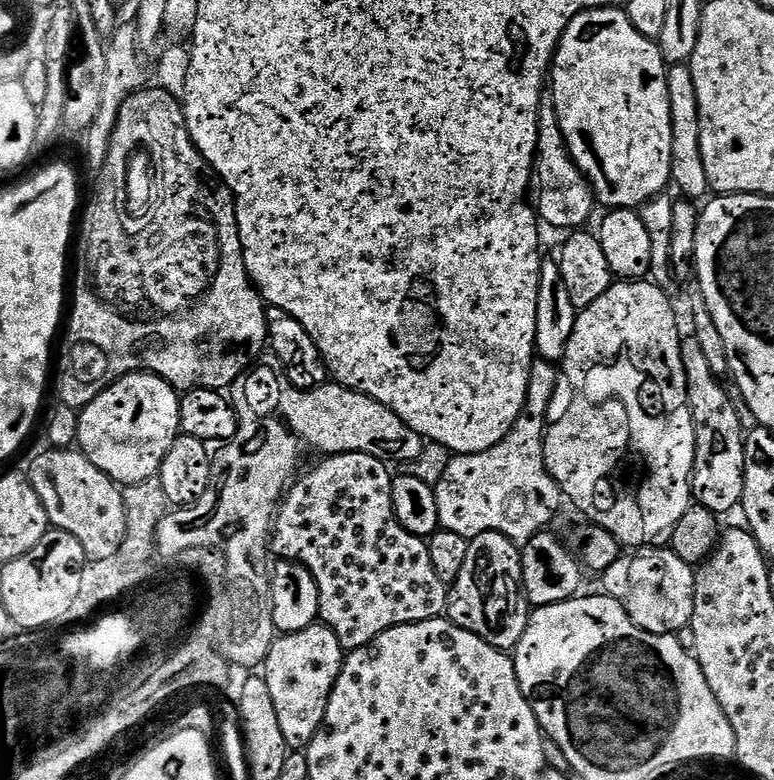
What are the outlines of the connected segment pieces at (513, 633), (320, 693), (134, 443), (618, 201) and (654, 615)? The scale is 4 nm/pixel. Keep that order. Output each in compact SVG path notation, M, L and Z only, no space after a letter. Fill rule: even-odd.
M501 532L478 534L468 541L466 562L448 593L447 619L462 626L462 630L470 630L470 634L478 634L490 646L515 649L522 634L526 634L530 615L530 605L524 596L520 554L518 545Z
M319 622L306 626L306 630L277 635L276 641L270 646L270 654L262 665L262 675L274 701L282 738L286 738L289 749L307 749L314 734L318 734L326 718L326 702L330 702L330 694L334 690L334 682L338 682L338 674L344 665L345 655L342 642L338 642L338 634L334 634L334 630Z
M135 372L111 384L79 413L79 451L115 484L146 482L159 473L162 462L180 430L180 396L177 389L153 372Z
M620 6L588 8L582 14L571 17L562 34L560 44L556 48L556 55L552 57L550 95L558 114L558 126L562 126L562 134L568 147L568 153L572 155L574 162L580 167L582 174L588 179L588 183L592 185L592 194L596 197L597 205L603 206L605 204L605 209L639 209L648 200L653 200L656 196L661 195L667 189L664 187L669 187L672 178L672 123L670 122L668 69L669 65L665 64L660 53L659 43L638 34L638 30L634 30L634 22L630 22L627 11Z
M671 547L645 548L622 554L614 566L602 573L603 591L617 600L626 614L642 630L650 634L673 635L691 625L694 614L696 574L693 565L687 564Z

